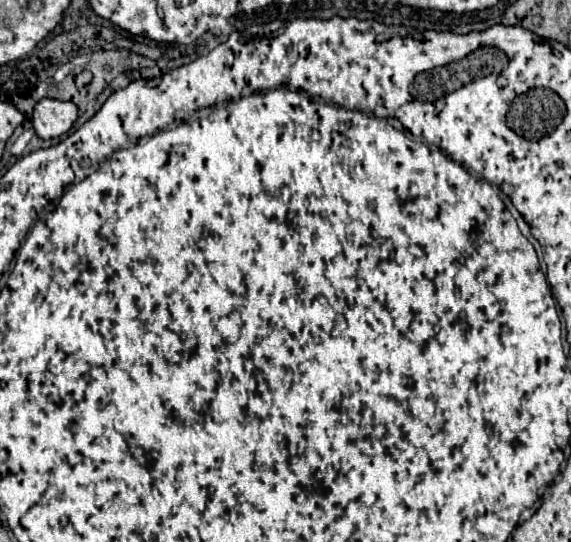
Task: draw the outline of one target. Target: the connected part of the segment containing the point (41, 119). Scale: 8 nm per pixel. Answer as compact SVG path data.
M44 98L36 104L32 126L40 138L58 138L66 134L78 118L78 106L56 98Z

